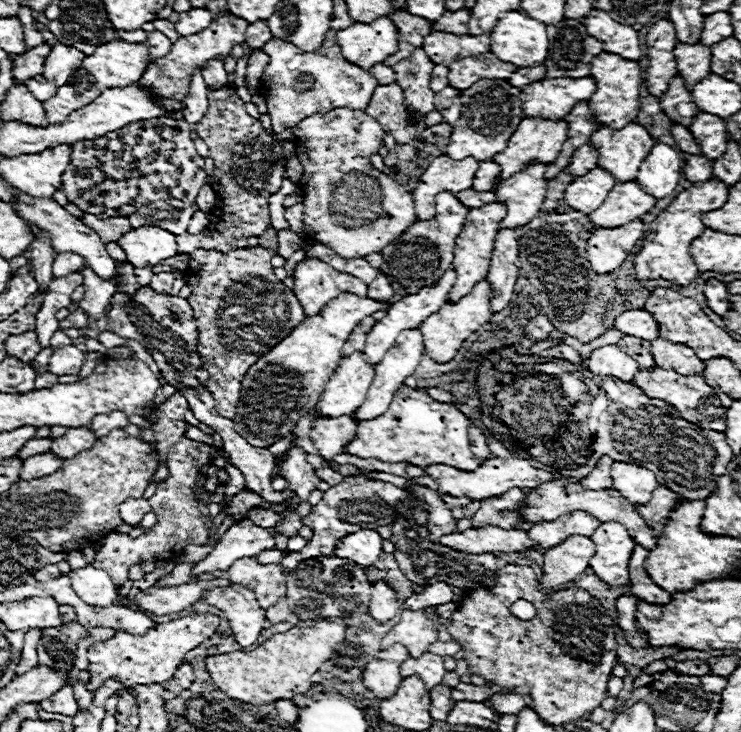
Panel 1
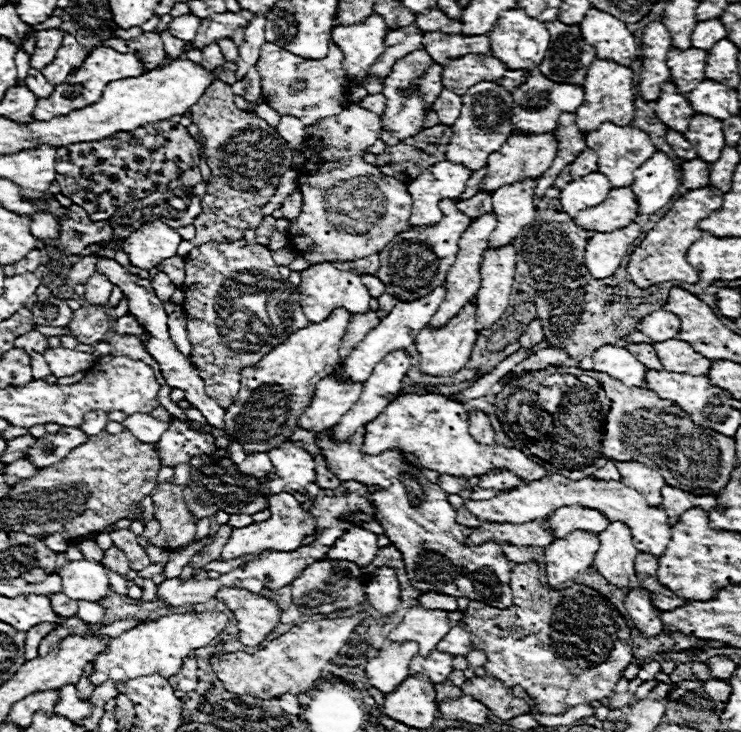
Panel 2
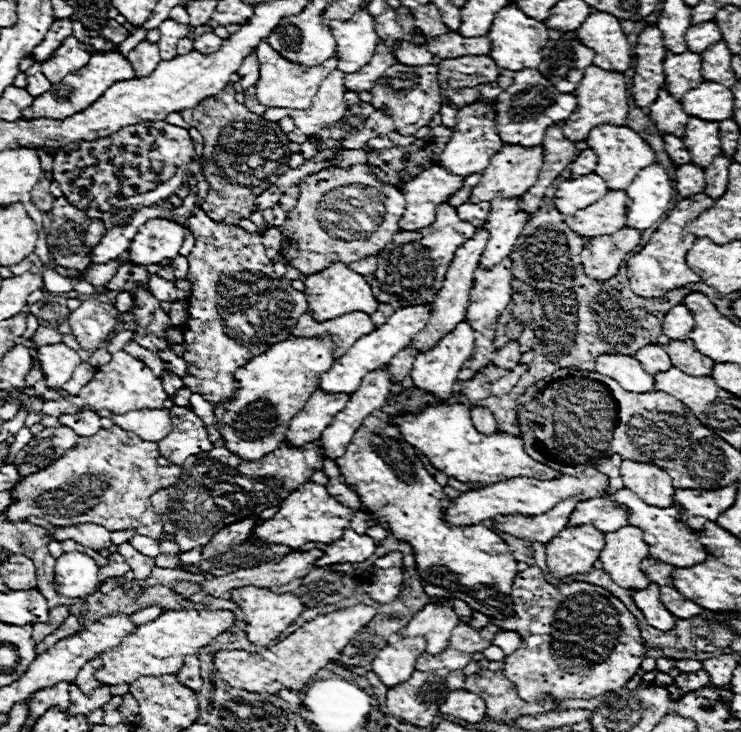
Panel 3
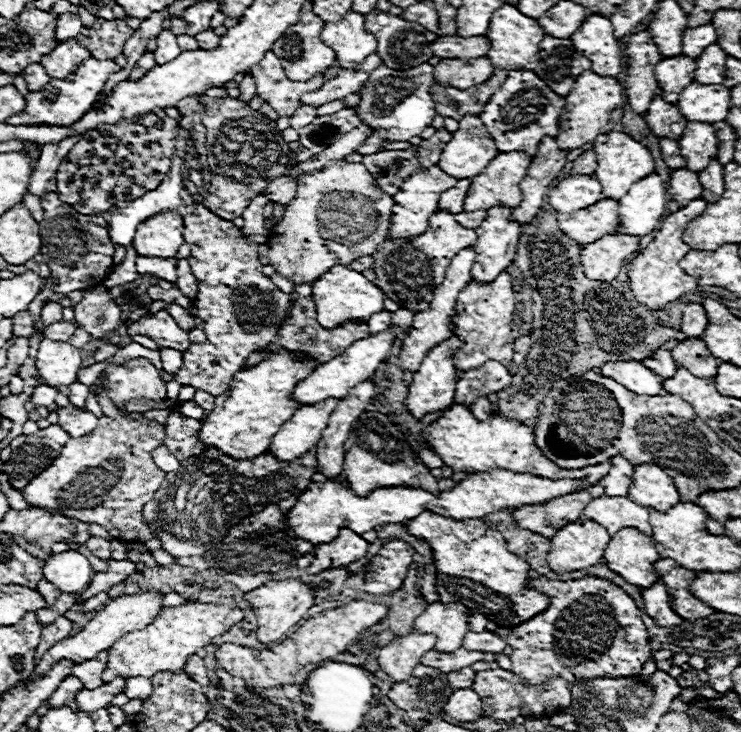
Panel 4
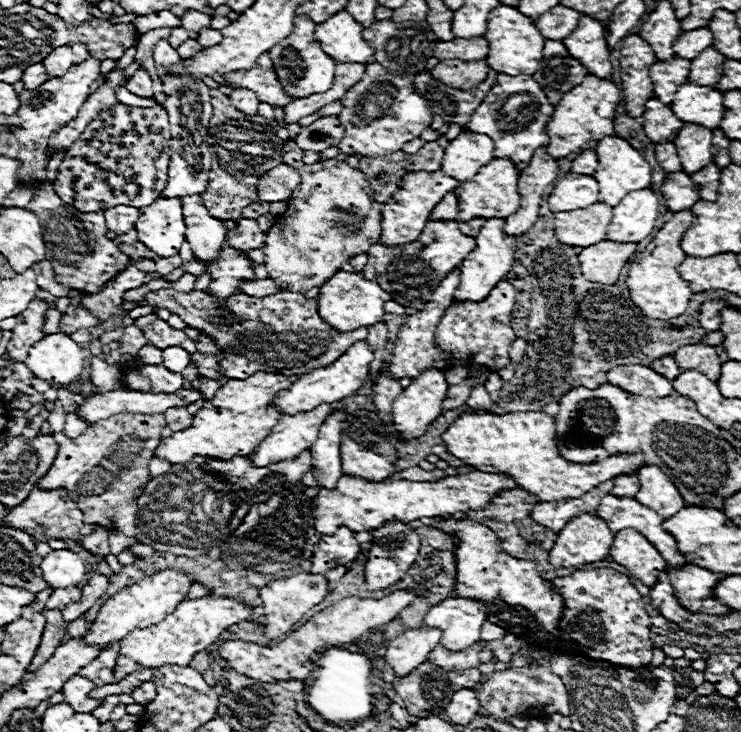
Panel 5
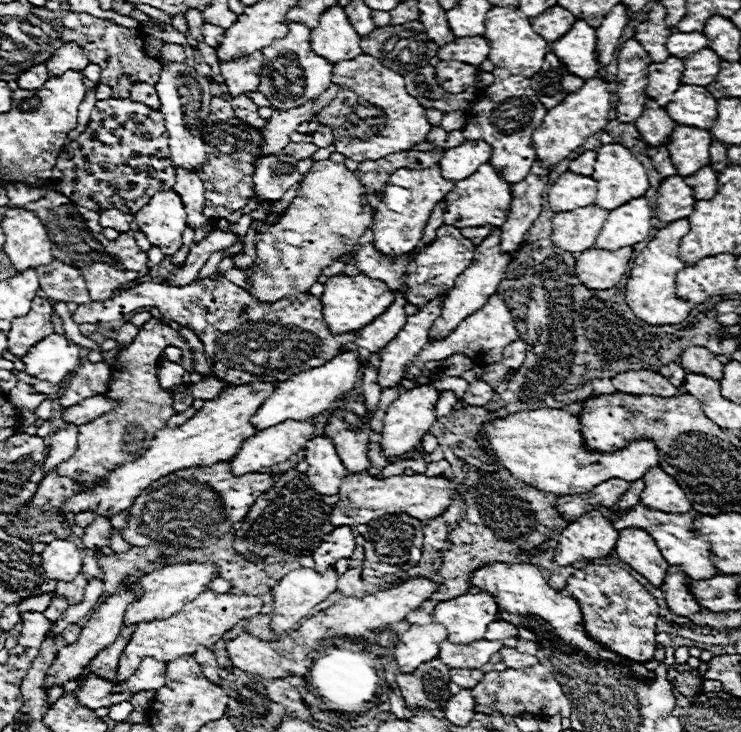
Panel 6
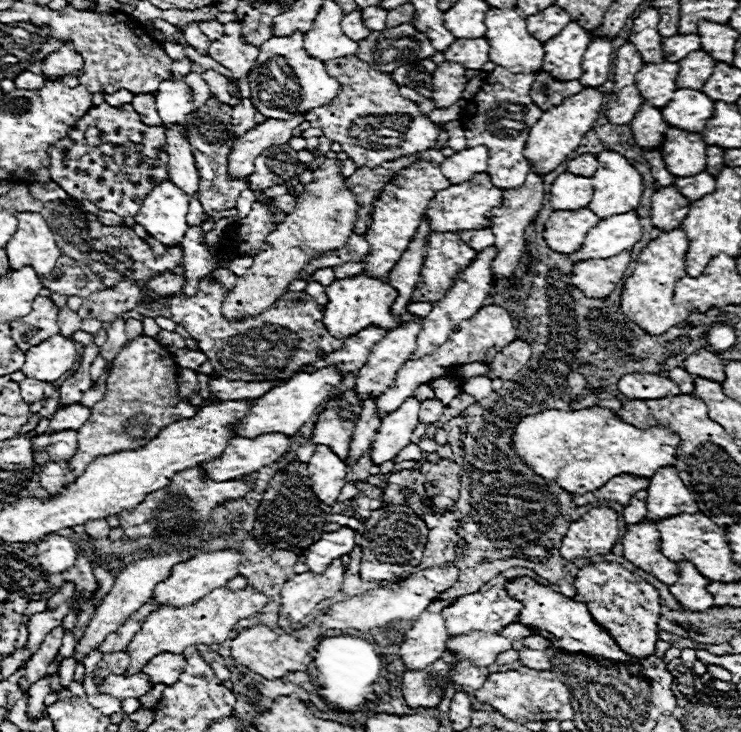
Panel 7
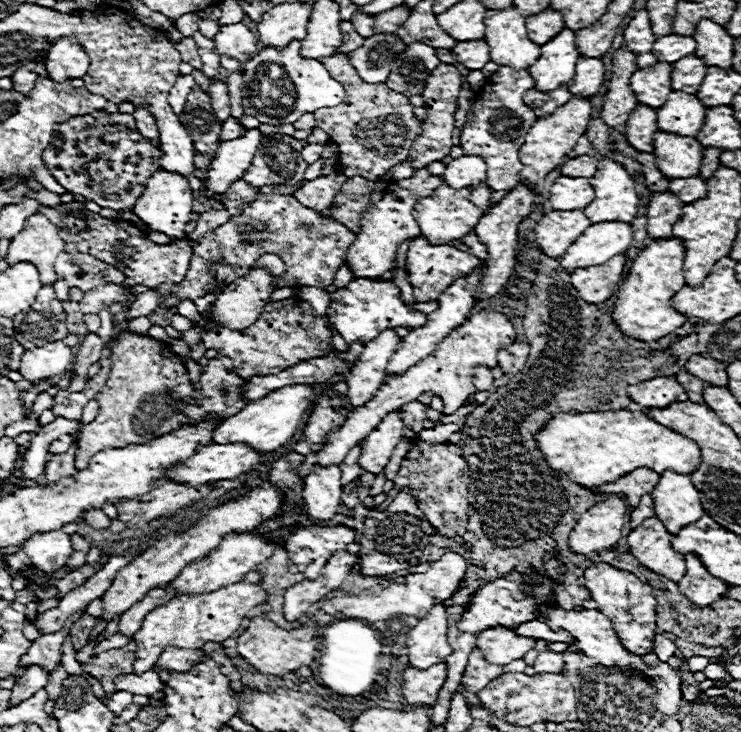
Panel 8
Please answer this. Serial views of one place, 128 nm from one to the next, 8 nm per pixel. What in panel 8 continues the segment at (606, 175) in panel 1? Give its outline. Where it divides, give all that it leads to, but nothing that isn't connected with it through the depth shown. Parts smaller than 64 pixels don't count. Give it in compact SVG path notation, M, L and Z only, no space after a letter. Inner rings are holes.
M560 176L550 190L552 210L582 210L594 200L594 188L588 184L588 178L570 178Z

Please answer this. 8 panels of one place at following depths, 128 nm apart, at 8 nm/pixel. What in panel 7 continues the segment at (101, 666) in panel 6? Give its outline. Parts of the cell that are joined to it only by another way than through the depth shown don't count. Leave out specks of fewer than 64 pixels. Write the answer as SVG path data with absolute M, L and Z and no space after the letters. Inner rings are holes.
M154 600L146 602L146 606L142 606L142 610L138 610L138 614L130 614L130 618L126 618L126 622L124 622L114 634L110 634L110 638L106 638L106 642L102 642L102 646L98 646L98 650L100 650L102 654L126 650L126 646L130 644L130 640L134 638L134 634L140 630L144 618L146 618L152 610L156 610L158 606L160 606L160 604L154 602Z

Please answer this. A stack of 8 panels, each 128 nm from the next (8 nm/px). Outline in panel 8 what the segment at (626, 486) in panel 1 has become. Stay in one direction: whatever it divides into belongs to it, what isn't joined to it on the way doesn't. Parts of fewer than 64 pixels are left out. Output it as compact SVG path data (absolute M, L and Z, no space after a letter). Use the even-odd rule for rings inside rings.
M666 470L652 492L652 500L656 518L670 530L670 534L678 534L684 526L706 514L700 504L700 494L686 474Z

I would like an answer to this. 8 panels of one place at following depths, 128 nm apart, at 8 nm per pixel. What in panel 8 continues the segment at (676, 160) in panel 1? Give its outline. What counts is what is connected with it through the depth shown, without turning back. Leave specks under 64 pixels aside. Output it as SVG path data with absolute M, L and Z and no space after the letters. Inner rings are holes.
M602 222L590 226L562 258L558 258L560 266L566 272L574 272L576 268L600 266L608 262L616 254L624 254L632 244L632 228L624 222Z

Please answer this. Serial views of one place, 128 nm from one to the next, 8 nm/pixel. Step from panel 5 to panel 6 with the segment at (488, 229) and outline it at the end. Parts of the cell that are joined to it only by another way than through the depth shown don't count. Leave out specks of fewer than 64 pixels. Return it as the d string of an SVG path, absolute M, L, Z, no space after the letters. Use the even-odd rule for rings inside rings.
M494 230L482 244L476 246L472 264L456 278L454 288L446 294L446 298L442 302L442 314L438 316L438 322L434 322L434 328L430 330L430 340L442 340L442 338L446 338L450 332L456 330L456 326L464 318L468 318L470 314L474 314L476 310L480 310L488 302L488 298L496 292L496 288L502 282L504 272L506 272L506 268L510 264L510 256L502 254L498 246L500 246L500 230Z

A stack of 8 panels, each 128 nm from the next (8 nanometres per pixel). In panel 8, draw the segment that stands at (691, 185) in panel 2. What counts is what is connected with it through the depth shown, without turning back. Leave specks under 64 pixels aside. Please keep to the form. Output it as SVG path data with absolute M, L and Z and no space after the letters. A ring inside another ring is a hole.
M670 192L652 194L650 204L648 204L648 214L646 214L648 236L654 238L654 240L670 238L672 236L672 226L682 216L682 208L684 208L684 204Z

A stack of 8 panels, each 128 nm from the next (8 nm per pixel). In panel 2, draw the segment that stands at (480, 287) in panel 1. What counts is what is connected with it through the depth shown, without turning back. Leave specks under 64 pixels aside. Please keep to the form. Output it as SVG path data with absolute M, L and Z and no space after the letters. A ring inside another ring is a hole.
M466 304L464 310L448 322L448 326L440 328L440 330L430 330L426 326L422 330L422 334L418 334L414 346L420 354L420 360L418 360L420 372L430 374L430 376L452 376L464 368L464 364L470 360L470 354L472 354L472 348L474 348L474 342L478 336L474 310L476 310L474 304Z

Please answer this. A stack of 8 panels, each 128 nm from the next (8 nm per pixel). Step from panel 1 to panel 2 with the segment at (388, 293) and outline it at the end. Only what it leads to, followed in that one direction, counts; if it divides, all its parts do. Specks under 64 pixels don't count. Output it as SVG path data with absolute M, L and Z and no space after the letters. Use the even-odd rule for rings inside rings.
M384 292L380 298L378 298L378 318L382 320L382 318L386 318L386 314L380 314L380 312L390 312L392 308L394 308L394 304L396 304L398 300L394 298L394 296L390 296L388 292Z

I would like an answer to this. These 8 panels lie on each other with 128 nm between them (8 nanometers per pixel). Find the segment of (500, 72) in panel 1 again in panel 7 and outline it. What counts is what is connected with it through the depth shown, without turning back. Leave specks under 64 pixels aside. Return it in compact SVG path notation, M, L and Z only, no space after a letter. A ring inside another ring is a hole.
M442 62L432 74L432 102L436 108L448 108L462 98L466 88L466 68L456 62Z

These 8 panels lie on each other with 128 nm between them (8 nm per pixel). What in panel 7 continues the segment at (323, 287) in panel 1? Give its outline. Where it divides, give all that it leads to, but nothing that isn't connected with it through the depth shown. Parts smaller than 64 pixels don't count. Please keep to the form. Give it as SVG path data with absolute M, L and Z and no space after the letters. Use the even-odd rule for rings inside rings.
M358 274L346 280L334 280L326 288L326 294L328 294L328 304L324 306L324 324L334 338L346 340L368 326L378 326L386 330L400 326L400 320L394 318L392 314L392 304L398 296L398 290L394 290L388 282L370 278L366 274Z

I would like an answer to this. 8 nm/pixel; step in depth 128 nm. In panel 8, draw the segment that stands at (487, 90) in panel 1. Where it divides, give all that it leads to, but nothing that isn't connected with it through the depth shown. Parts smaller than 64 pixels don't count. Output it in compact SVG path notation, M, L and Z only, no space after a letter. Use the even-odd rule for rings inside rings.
M460 156L446 164L442 178L445 184L455 189L484 186L486 162L480 156Z

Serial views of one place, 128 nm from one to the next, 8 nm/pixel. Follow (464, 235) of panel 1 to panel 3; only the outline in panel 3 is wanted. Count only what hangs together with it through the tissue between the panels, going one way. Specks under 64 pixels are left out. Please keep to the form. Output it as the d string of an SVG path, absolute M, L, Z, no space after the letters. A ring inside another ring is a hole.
M478 228L474 238L466 240L454 254L454 262L450 262L450 270L446 274L446 280L444 280L444 286L442 290L438 290L436 298L432 300L432 310L430 310L430 322L426 324L426 330L418 332L414 336L414 342L410 344L410 348L418 350L418 352L424 352L428 348L432 348L436 344L436 340L442 340L446 334L450 334L456 324L460 324L466 316L466 308L468 308L468 300L470 300L470 290L472 290L472 282L474 282L474 270L478 268L478 262L480 262L480 256L486 248L486 242L488 242L488 232L484 228Z

